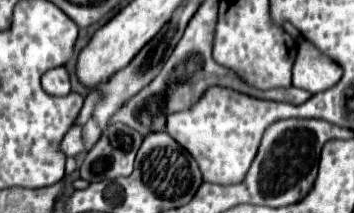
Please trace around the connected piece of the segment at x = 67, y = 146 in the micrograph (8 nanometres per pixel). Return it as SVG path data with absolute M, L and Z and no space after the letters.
M74 125L66 137L62 139L62 151L68 157L80 157L84 153L84 137L82 137L82 127Z

